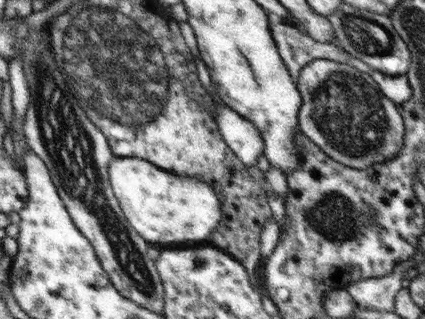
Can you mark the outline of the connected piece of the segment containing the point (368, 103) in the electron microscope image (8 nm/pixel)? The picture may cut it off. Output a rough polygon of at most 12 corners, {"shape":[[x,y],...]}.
{"shape":[[318,58],[296,85],[300,132],[369,170],[402,153],[396,103]]}

